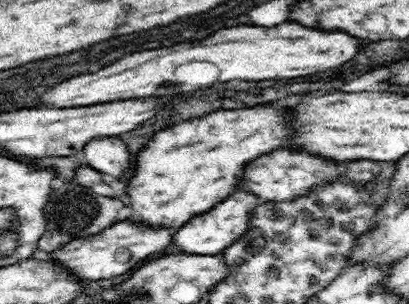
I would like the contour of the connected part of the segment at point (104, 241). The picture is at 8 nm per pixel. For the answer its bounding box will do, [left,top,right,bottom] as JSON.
[50,221,173,279]

